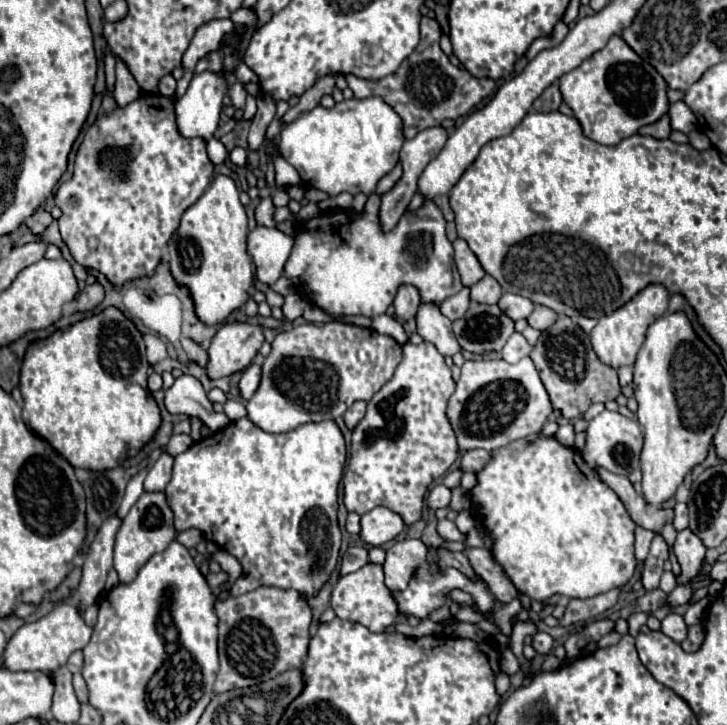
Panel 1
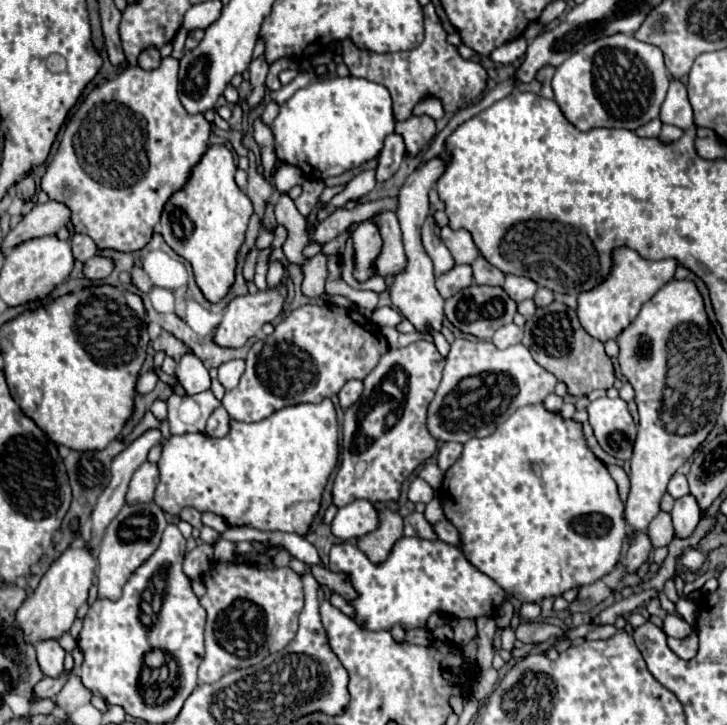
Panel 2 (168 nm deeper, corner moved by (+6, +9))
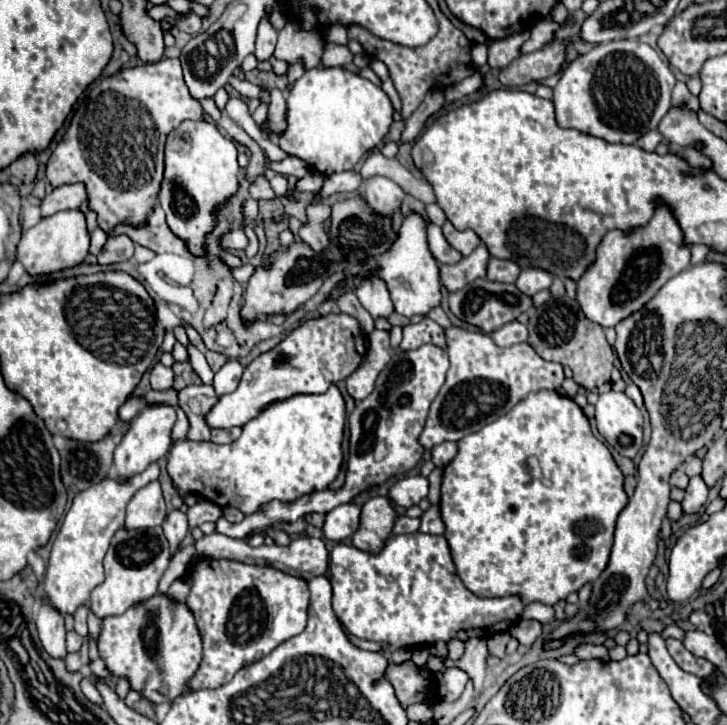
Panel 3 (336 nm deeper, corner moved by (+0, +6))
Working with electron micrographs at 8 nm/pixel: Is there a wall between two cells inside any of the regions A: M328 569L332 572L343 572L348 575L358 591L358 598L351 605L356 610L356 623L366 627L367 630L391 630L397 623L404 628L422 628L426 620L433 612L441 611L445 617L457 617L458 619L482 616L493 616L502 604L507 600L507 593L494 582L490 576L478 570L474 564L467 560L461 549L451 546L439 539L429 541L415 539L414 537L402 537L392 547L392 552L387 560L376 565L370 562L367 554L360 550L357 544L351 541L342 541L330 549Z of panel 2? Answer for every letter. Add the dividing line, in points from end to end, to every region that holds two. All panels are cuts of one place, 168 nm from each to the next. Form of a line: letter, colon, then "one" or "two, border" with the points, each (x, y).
A: one

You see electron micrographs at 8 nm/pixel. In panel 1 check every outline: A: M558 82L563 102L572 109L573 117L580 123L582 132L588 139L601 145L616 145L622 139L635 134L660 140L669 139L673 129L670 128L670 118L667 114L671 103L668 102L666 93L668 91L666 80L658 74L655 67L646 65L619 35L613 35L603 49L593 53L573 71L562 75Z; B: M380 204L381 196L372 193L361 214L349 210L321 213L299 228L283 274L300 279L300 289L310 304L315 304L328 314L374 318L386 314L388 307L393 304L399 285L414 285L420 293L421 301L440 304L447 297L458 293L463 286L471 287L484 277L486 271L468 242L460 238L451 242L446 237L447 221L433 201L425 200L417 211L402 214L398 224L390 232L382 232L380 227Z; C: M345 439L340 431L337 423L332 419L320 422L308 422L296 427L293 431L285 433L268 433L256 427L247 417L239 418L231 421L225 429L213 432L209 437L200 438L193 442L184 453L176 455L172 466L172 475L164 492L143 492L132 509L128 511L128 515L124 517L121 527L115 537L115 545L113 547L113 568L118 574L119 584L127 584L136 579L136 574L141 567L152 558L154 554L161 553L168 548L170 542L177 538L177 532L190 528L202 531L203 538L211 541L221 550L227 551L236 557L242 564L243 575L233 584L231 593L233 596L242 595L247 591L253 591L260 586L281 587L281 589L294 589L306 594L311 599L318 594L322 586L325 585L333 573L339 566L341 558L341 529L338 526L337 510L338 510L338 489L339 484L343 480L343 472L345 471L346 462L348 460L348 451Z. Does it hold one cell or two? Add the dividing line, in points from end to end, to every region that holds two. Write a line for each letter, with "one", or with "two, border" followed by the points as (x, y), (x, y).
A: two, border (666, 114), (650, 124), (645, 124), (638, 133)
B: two, border (452, 242), (454, 267), (463, 285)
C: two, border (163, 492), (167, 505), (172, 512), (173, 526), (176, 532)

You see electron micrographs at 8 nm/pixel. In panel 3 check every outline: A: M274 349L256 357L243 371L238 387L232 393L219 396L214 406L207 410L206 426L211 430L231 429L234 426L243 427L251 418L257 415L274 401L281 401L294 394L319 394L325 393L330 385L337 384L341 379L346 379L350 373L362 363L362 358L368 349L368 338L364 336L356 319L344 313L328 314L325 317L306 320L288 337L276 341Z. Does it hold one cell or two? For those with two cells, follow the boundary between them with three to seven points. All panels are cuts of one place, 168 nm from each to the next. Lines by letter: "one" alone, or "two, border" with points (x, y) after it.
A: one

